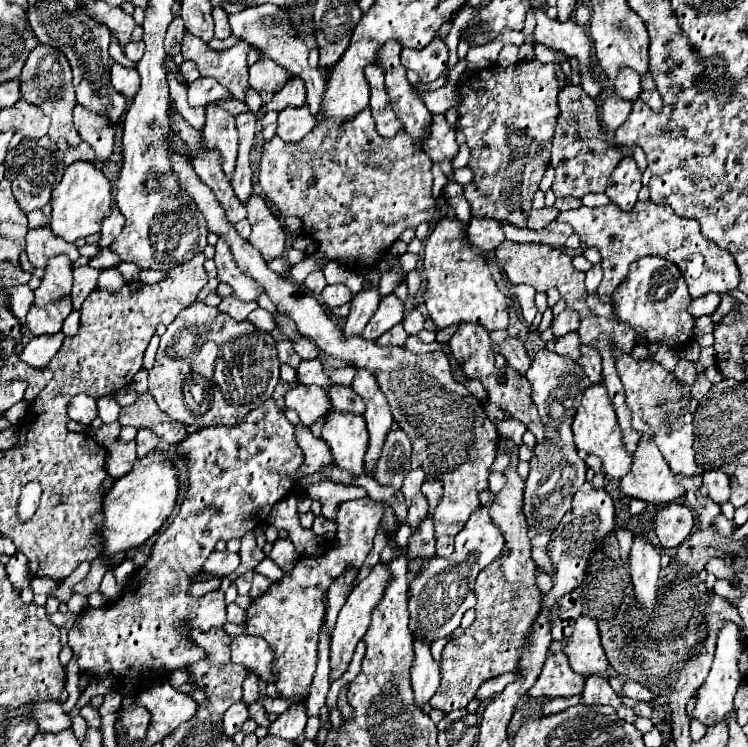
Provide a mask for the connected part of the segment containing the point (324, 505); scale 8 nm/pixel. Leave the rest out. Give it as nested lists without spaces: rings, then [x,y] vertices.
[[[323,480],[309,486],[307,495],[311,499],[319,499],[321,501],[321,513],[327,519],[335,519],[335,507],[341,501],[348,501],[365,497],[365,489],[363,487],[355,487],[355,485],[344,485],[342,483],[333,483],[331,480]]]

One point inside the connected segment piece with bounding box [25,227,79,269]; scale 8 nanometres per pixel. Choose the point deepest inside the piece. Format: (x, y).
(41, 244)

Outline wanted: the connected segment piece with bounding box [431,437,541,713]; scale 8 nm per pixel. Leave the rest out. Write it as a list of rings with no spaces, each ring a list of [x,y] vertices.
[[[501,437],[501,443],[511,453],[513,465],[505,471],[507,485],[495,495],[489,507],[489,515],[493,523],[503,531],[505,549],[495,559],[495,563],[487,565],[475,579],[473,591],[477,595],[477,605],[473,625],[465,629],[463,635],[449,639],[443,649],[441,687],[433,695],[431,707],[445,713],[467,707],[483,681],[515,671],[519,643],[523,643],[523,635],[531,631],[531,619],[535,619],[535,611],[539,611],[541,591],[535,587],[535,563],[529,553],[527,523],[523,519],[523,513],[519,511],[525,483],[517,475],[517,447],[507,437]]]

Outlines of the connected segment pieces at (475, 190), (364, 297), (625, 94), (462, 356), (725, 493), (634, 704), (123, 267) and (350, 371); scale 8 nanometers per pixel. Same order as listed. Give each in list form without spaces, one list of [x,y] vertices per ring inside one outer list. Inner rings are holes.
[[[519,61],[507,69],[491,65],[487,69],[471,73],[461,85],[459,93],[463,101],[459,103],[459,121],[457,129],[461,129],[467,137],[467,145],[471,149],[469,167],[475,173],[473,183],[465,185],[465,199],[471,205],[473,217],[489,217],[497,221],[507,221],[517,227],[527,225],[527,215],[533,203],[533,195],[539,189],[539,181],[549,163],[551,155],[551,137],[555,131],[555,119],[559,115],[557,107],[557,65],[541,63],[541,61]]]
[[[363,289],[353,297],[353,305],[347,315],[347,323],[343,327],[343,337],[363,333],[367,321],[373,317],[373,313],[377,309],[379,299],[381,299],[381,295],[377,289]]]
[[[621,71],[619,79],[615,79],[613,85],[615,85],[615,93],[627,101],[637,101],[643,93],[641,75],[635,71]]]
[[[463,323],[451,337],[451,351],[471,379],[485,379],[495,371],[489,333],[473,323]]]
[[[707,471],[703,473],[703,487],[707,489],[707,495],[711,501],[717,505],[723,505],[729,501],[731,487],[729,487],[729,477],[721,471]]]
[[[623,697],[623,703],[631,707],[638,717],[650,718],[650,715],[652,714],[652,706],[646,705],[643,702],[639,703],[634,699]]]
[[[121,262],[116,269],[119,269],[120,273],[123,275],[123,278],[127,283],[131,281],[139,280],[140,269],[133,263]]]
[[[353,365],[339,367],[339,369],[333,369],[333,373],[331,373],[331,381],[337,383],[337,385],[345,385],[345,387],[347,387],[347,385],[351,385],[355,373],[357,373],[357,369],[355,369]]]

